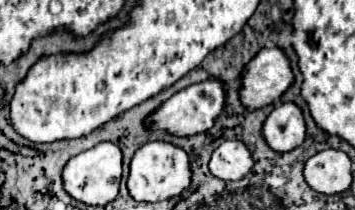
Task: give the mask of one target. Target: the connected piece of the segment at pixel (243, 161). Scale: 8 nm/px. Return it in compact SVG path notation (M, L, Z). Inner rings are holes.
M225 140L213 150L209 160L209 172L219 180L241 180L251 168L251 152L239 140Z

